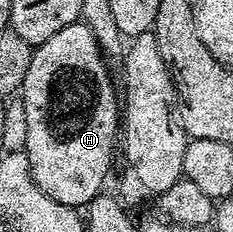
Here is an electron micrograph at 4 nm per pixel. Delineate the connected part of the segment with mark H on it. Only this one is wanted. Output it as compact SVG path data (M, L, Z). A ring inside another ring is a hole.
M81 20L61 28L61 32L57 32L54 36L49 36L49 40L45 40L41 45L34 47L34 52L35 55L29 64L29 73L25 76L25 84L21 91L21 101L25 104L25 120L29 127L25 153L29 160L31 175L35 183L41 188L41 192L45 192L45 196L49 196L54 202L83 208L104 189L103 181L106 180L107 173L111 170L111 157L114 156L115 150L117 154L117 139L121 134L121 102L117 97L117 86L116 83L115 86L111 83L113 75L107 69L107 62L103 58L103 53L99 51L99 45L93 36L93 32L89 32L89 28Z

